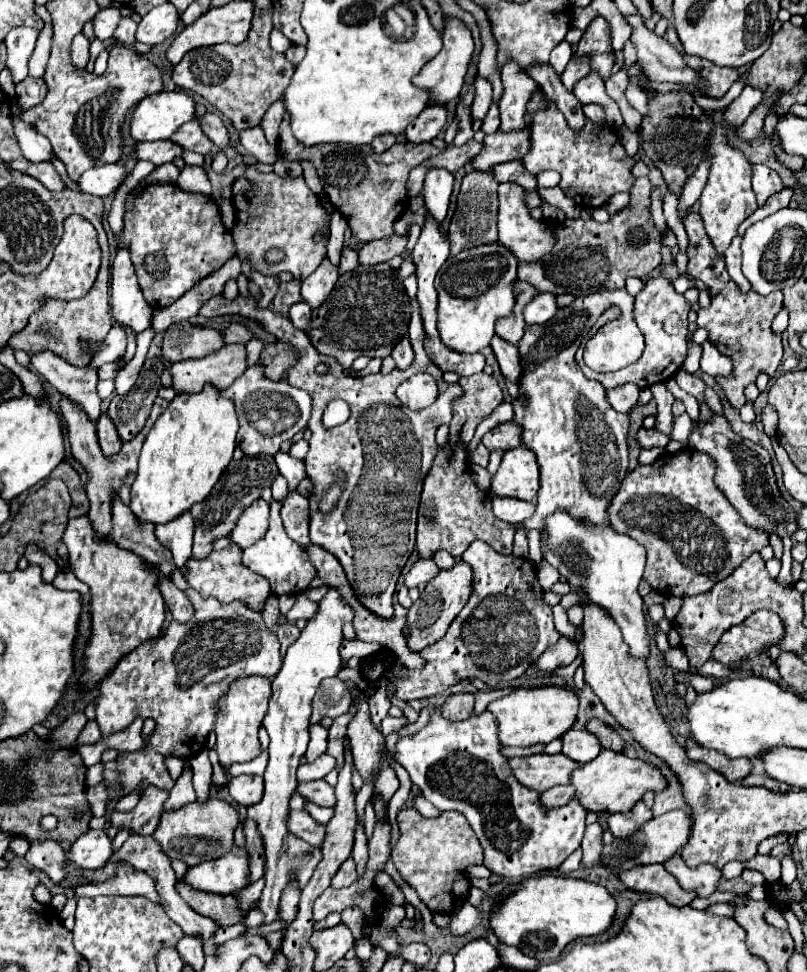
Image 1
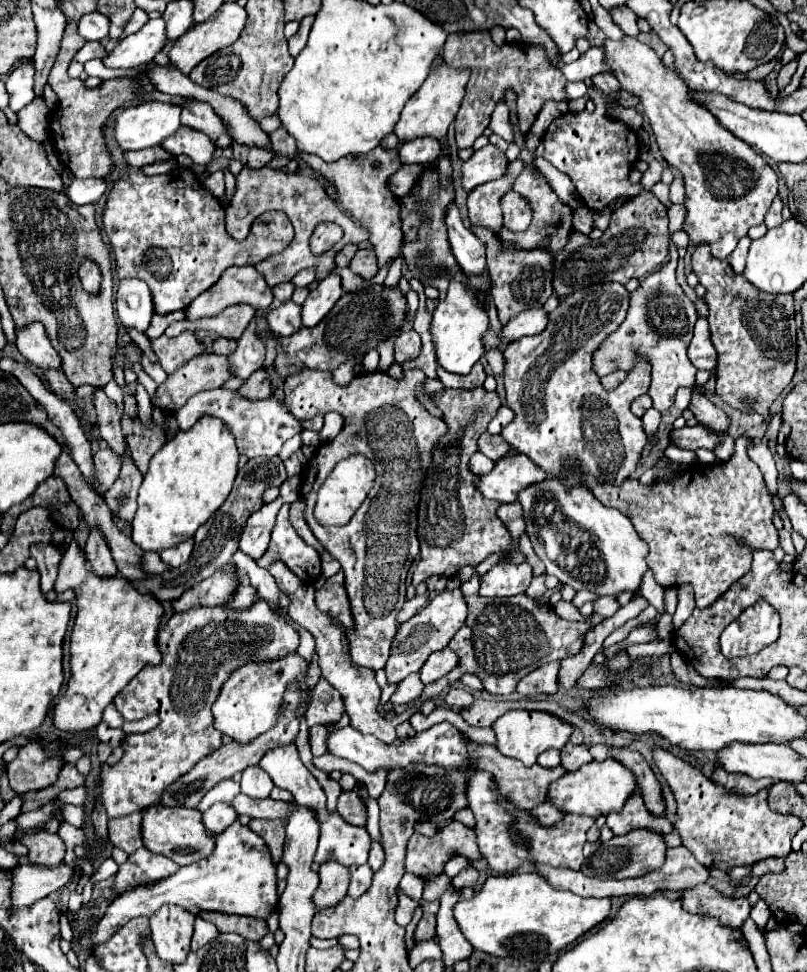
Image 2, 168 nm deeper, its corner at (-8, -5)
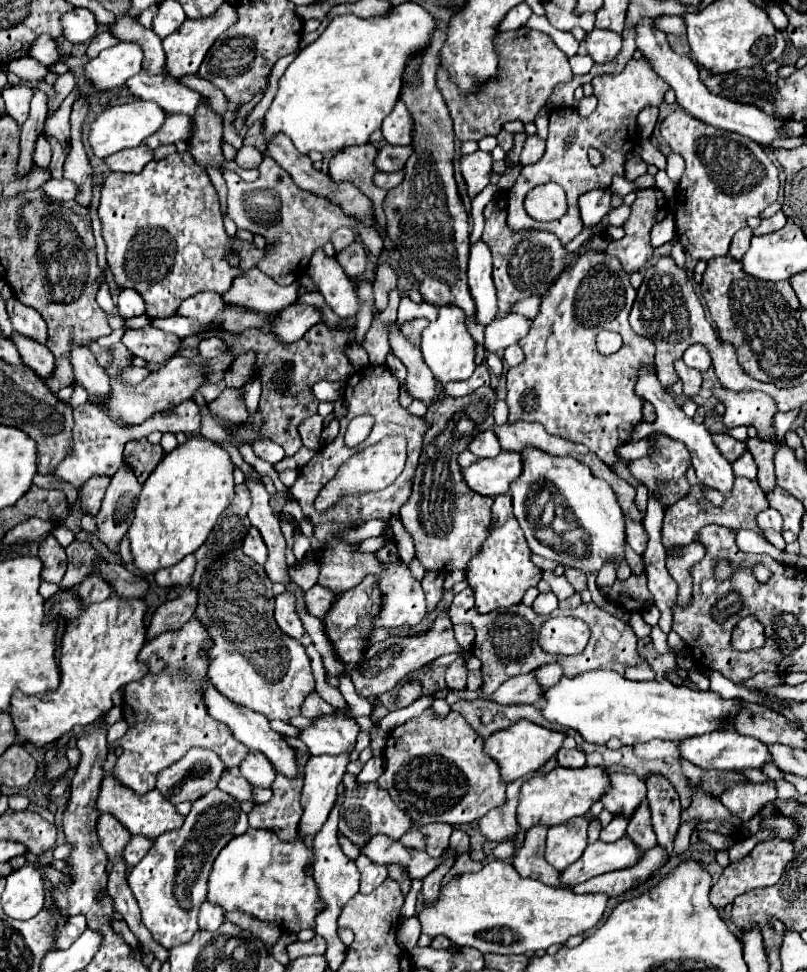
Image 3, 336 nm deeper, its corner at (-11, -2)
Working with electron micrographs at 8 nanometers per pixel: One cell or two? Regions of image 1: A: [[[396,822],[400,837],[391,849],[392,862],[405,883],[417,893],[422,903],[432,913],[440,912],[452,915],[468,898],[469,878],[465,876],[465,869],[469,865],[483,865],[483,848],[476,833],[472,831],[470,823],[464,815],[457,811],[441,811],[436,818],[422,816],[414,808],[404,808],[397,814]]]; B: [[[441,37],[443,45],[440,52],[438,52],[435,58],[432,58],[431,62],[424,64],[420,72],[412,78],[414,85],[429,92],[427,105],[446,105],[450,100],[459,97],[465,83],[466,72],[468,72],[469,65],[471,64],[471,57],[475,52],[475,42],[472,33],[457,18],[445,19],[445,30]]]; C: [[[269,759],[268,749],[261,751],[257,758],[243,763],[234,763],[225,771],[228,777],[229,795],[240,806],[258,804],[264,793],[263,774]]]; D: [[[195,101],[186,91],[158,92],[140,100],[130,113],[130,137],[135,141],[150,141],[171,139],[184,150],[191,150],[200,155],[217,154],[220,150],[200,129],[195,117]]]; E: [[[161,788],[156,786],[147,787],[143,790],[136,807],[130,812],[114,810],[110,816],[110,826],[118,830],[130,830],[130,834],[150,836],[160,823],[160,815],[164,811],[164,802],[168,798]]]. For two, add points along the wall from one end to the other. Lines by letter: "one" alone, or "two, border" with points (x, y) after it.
A: one
B: one
C: two, border (262, 775), (242, 773), (228, 778)
D: two, border (195, 118), (183, 123), (170, 136), (171, 138)
E: one

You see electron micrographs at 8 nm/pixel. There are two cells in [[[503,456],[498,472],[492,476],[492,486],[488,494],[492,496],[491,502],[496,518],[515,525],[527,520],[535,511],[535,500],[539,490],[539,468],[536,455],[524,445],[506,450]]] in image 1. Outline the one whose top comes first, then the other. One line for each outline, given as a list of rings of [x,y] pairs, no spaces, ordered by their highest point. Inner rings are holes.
[[[521,445],[506,450],[503,456],[498,472],[492,476],[488,494],[535,501],[540,478],[536,455]]]
[[[493,495],[491,497],[493,513],[497,519],[508,524],[522,523],[535,511],[535,501],[520,500]]]

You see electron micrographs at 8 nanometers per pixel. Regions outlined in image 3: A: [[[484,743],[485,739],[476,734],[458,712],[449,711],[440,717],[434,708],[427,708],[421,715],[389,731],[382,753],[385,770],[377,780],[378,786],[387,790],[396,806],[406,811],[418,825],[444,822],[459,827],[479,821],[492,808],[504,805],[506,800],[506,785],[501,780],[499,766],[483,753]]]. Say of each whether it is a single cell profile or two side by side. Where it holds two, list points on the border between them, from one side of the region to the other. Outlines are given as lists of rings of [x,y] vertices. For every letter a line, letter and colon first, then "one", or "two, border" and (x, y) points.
A: one

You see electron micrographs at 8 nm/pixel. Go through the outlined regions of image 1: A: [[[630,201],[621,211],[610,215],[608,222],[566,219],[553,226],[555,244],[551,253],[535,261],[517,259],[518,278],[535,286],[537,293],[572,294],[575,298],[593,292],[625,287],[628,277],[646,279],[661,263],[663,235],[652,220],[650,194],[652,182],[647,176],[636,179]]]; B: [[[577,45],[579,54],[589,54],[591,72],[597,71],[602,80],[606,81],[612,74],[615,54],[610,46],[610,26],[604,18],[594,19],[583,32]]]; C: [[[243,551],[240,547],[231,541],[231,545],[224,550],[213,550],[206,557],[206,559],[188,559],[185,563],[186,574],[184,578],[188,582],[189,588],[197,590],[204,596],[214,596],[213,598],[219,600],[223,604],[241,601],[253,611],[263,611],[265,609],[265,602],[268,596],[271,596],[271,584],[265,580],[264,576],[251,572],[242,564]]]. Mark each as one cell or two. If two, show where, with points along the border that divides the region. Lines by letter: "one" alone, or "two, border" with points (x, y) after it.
A: one
B: one
C: one

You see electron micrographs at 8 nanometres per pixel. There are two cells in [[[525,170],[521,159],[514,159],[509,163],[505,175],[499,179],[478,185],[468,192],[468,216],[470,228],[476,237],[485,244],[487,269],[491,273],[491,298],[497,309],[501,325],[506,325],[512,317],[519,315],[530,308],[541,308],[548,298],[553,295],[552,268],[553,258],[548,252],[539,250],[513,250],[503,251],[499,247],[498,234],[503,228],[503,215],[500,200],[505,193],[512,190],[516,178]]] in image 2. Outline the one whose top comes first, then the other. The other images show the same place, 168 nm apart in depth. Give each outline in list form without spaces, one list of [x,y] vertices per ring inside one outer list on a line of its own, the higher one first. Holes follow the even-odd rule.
[[[521,159],[509,163],[505,175],[499,179],[478,185],[468,192],[468,216],[470,228],[478,227],[499,234],[503,228],[500,200],[512,190],[516,178],[525,170]]]
[[[471,228],[476,237],[485,244],[487,269],[491,273],[491,298],[497,309],[501,325],[506,325],[512,317],[530,308],[541,308],[553,295],[553,258],[548,252],[539,250],[503,251],[499,247],[499,236],[488,229]]]

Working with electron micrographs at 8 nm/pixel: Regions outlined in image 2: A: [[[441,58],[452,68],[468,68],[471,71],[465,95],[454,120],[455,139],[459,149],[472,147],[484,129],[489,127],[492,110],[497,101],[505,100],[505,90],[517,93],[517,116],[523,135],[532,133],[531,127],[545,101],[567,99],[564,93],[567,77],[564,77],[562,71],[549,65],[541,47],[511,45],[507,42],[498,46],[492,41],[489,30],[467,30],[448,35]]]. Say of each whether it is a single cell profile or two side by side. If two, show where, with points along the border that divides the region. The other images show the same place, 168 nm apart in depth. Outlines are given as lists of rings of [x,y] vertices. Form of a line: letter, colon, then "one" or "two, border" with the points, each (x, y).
A: one

